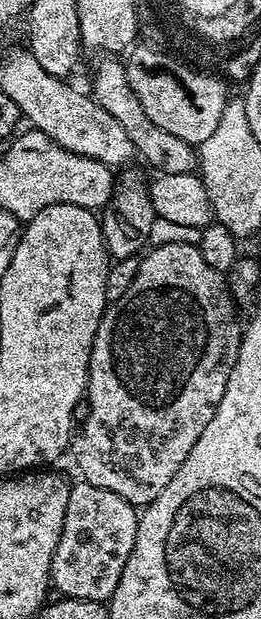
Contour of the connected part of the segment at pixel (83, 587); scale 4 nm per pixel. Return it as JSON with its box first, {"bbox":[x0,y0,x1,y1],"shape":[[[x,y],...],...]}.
{"bbox":[50,481,137,603],"shape":[[[76,481],[69,489],[69,500],[66,506],[65,521],[62,522],[61,539],[54,549],[50,583],[56,587],[66,599],[81,599],[104,603],[111,600],[114,589],[118,589],[118,581],[122,577],[122,569],[126,569],[126,561],[130,561],[130,553],[134,549],[136,536],[137,508],[127,503],[118,493],[110,493],[110,489],[98,489],[98,485],[90,485]]]}

